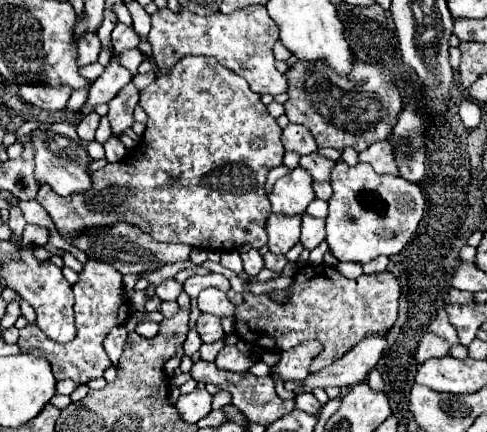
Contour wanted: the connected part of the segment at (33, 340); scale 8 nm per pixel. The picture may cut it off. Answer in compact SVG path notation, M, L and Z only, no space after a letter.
M88 260L84 264L84 270L78 274L78 282L72 288L74 288L74 296L76 296L76 338L66 344L52 342L44 336L40 326L36 322L32 322L20 330L18 344L22 348L32 348L32 346L40 348L44 352L44 356L48 358L48 362L52 364L56 380L70 378L78 384L88 384L94 378L102 378L104 370L112 366L112 360L108 358L108 354L104 350L104 338L108 336L108 332L112 328L122 326L132 316L132 312L128 308L128 300L124 294L122 274L116 272L116 268L112 268L112 264Z

